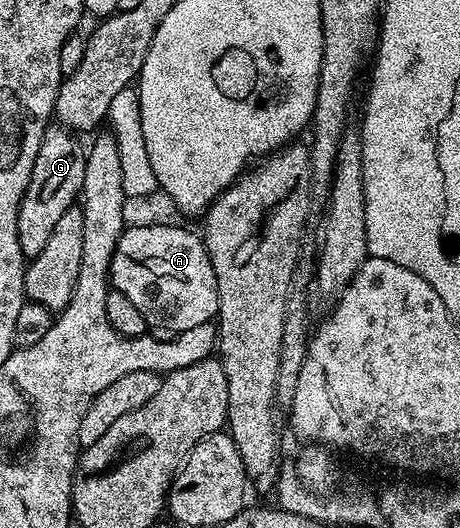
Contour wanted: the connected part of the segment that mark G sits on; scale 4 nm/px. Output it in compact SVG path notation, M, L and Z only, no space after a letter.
M51 125L46 128L40 141L40 153L36 153L36 165L32 165L32 177L20 201L16 221L20 249L26 254L27 260L35 259L44 250L56 221L60 221L60 217L64 217L64 213L79 202L84 185L86 151L74 139L77 139L75 132L61 125Z

